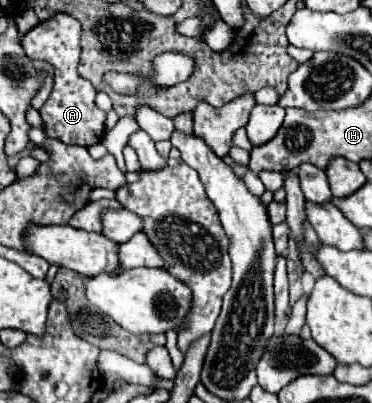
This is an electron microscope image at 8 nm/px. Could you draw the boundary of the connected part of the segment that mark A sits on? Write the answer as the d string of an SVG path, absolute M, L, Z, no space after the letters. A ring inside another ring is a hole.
M54 16L46 22L40 22L30 32L22 36L24 54L30 58L46 60L54 66L54 88L46 104L38 110L44 122L44 132L48 138L58 138L64 144L74 146L94 146L104 136L106 114L96 108L96 88L78 76L78 60L80 60L80 24L72 16Z

